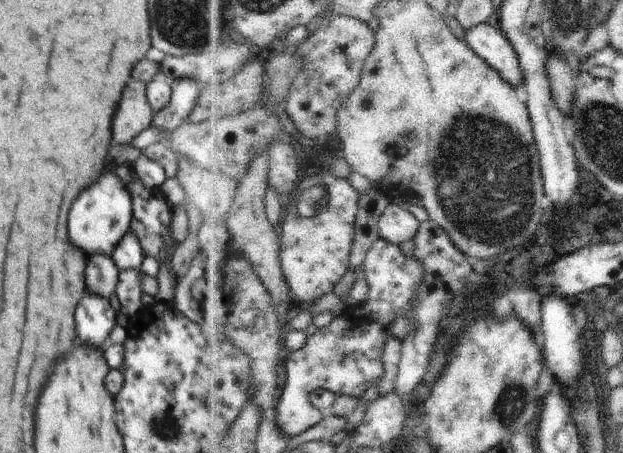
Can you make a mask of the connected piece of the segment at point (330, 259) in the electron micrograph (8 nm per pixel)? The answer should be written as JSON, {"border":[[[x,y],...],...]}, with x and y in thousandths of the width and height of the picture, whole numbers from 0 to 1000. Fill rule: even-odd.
{"border":[[[517,375],[498,397],[517,408],[469,433],[449,521],[454,596],[474,662],[506,671],[530,645],[536,647],[536,636],[563,596],[581,428],[563,397],[543,393],[530,377]]]}

